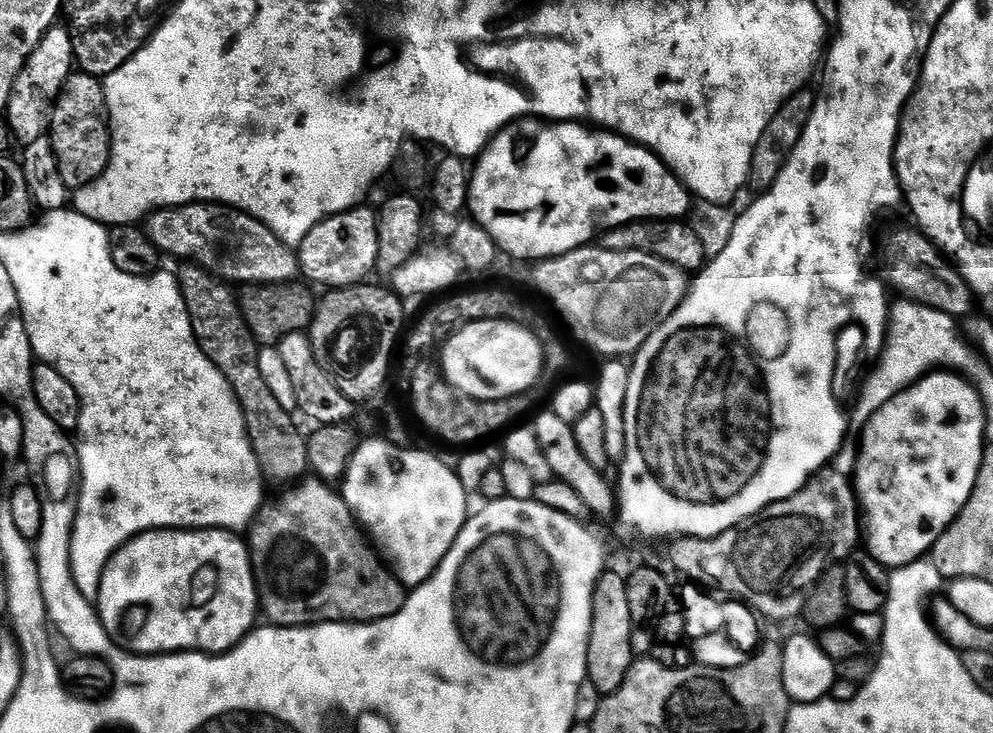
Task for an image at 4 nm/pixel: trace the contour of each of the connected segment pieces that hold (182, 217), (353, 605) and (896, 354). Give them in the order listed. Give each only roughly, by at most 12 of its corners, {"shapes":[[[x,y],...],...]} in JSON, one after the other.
{"shapes":[[[227,204],[162,208],[146,231],[165,257],[236,286],[287,284],[297,249]],[[305,479],[250,528],[276,626],[375,622],[404,583]],[[908,302],[855,401],[857,425],[933,370],[960,366],[957,317]]]}

